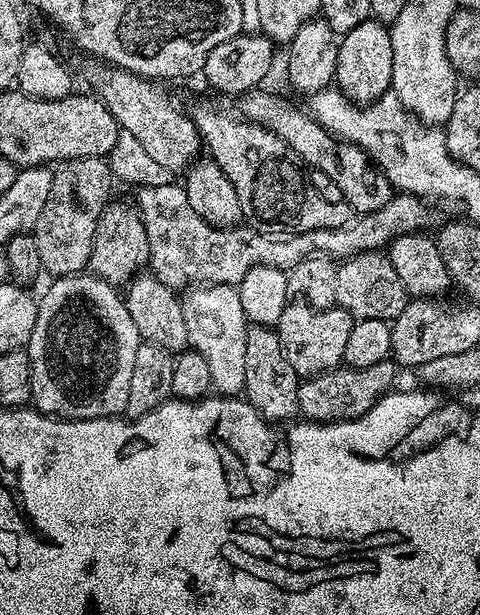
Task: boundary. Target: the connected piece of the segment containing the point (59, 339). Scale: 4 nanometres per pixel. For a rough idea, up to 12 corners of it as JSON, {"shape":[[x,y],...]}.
{"shape":[[94,274],[50,282],[25,349],[61,420],[126,413],[141,343]]}

